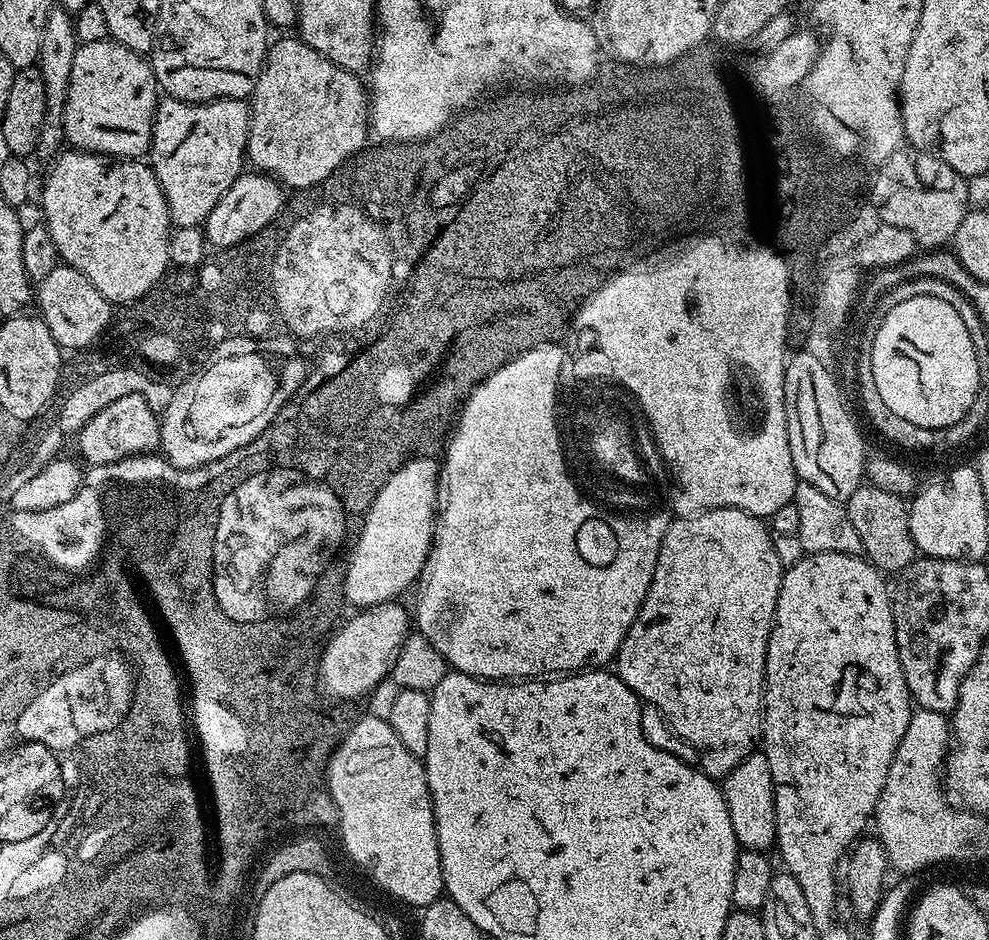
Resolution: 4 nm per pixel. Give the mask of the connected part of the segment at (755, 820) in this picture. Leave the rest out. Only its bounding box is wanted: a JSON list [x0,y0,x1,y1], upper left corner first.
[722,750,776,853]

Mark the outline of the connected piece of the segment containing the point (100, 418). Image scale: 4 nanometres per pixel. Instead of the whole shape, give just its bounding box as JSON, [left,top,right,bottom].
[78,394,160,465]

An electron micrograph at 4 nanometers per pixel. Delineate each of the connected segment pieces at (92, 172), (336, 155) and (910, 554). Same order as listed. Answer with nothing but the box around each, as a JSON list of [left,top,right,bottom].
[[40,150,174,306],[246,38,370,190],[846,482,917,574]]

